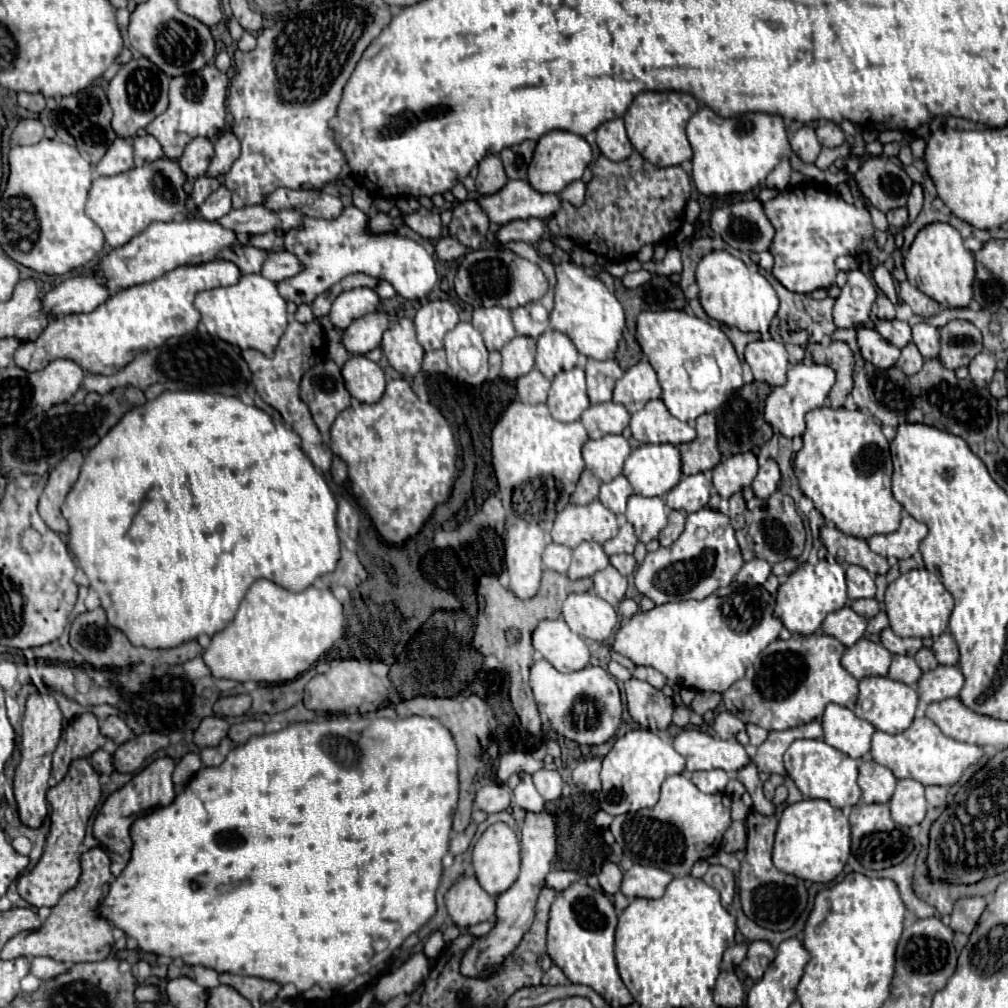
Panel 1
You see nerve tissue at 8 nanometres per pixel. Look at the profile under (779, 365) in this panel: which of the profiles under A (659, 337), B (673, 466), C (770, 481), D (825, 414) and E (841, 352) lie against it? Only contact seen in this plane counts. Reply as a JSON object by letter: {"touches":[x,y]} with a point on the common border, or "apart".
{"A":{"touches":[751,370]},"B":"apart","C":"apart","D":"apart","E":"apart"}

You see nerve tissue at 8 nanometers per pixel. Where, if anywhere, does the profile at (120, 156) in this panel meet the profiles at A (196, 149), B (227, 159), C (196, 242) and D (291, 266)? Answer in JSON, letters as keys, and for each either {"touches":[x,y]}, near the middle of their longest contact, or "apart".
{"A":"apart","B":"apart","C":"apart","D":"apart"}

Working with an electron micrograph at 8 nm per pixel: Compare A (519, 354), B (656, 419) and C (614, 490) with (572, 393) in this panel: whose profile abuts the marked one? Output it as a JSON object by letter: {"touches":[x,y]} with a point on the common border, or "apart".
{"A":"apart","B":"apart","C":"apart"}

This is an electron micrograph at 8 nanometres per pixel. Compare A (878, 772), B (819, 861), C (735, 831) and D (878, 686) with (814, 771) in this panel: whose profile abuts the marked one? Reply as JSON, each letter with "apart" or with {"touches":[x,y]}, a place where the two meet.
{"A":{"touches":[857,781]},"B":{"touches":[827,802]},"C":"apart","D":"apart"}

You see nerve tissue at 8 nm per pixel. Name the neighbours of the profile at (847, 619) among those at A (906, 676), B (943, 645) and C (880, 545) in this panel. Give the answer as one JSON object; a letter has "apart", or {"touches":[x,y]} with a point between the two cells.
{"A":"apart","B":"apart","C":"apart"}

